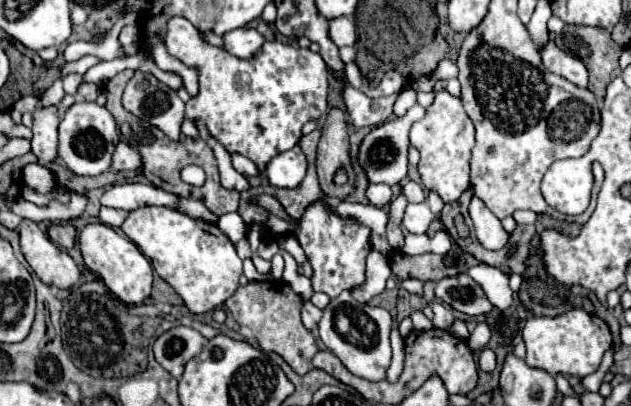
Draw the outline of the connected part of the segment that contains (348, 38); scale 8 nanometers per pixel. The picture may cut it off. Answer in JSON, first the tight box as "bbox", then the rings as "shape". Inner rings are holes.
{"bbox":[329,17,355,47],"shape":[[[337,17],[329,21],[329,37],[337,47],[355,45],[355,21],[351,17]]]}

